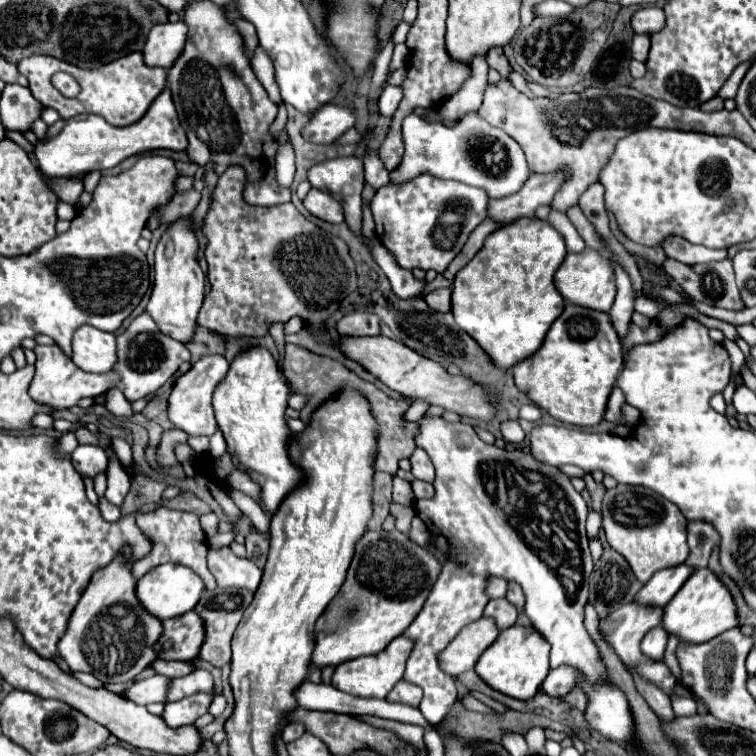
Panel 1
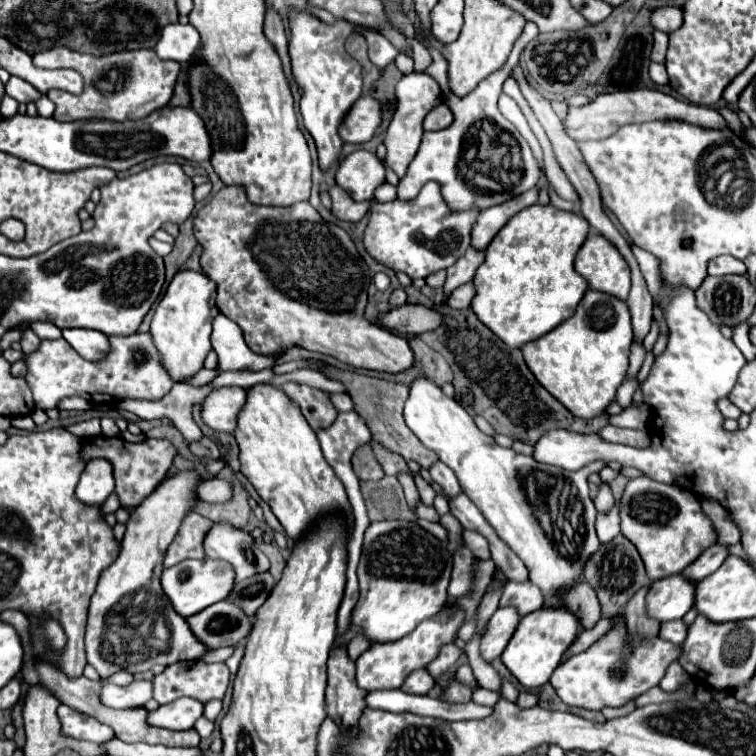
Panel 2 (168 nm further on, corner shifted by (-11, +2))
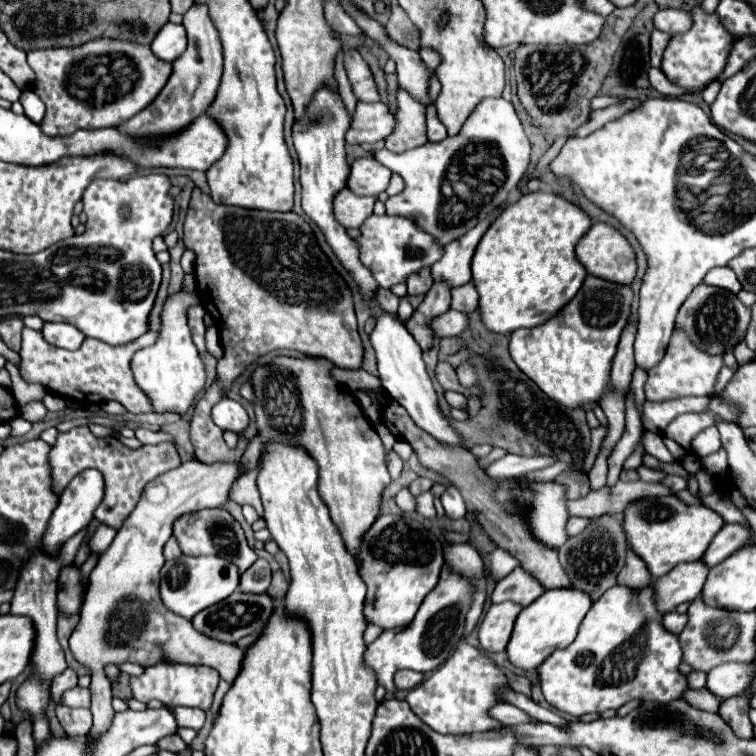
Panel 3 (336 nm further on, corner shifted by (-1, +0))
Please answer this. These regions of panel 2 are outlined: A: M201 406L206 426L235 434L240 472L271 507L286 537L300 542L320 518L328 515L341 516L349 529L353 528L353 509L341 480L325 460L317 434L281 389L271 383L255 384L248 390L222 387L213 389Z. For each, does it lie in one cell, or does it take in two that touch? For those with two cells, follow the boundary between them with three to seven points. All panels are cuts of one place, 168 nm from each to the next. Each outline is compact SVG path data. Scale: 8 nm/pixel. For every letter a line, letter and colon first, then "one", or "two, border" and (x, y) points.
A: two, border (246, 390), (246, 402), (237, 415), (234, 432)

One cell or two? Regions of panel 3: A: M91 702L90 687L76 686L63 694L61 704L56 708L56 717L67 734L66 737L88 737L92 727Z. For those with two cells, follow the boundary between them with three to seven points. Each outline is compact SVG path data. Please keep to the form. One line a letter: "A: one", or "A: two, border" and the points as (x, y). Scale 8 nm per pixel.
A: two, border (61, 704), (68, 707), (84, 707), (89, 709)

